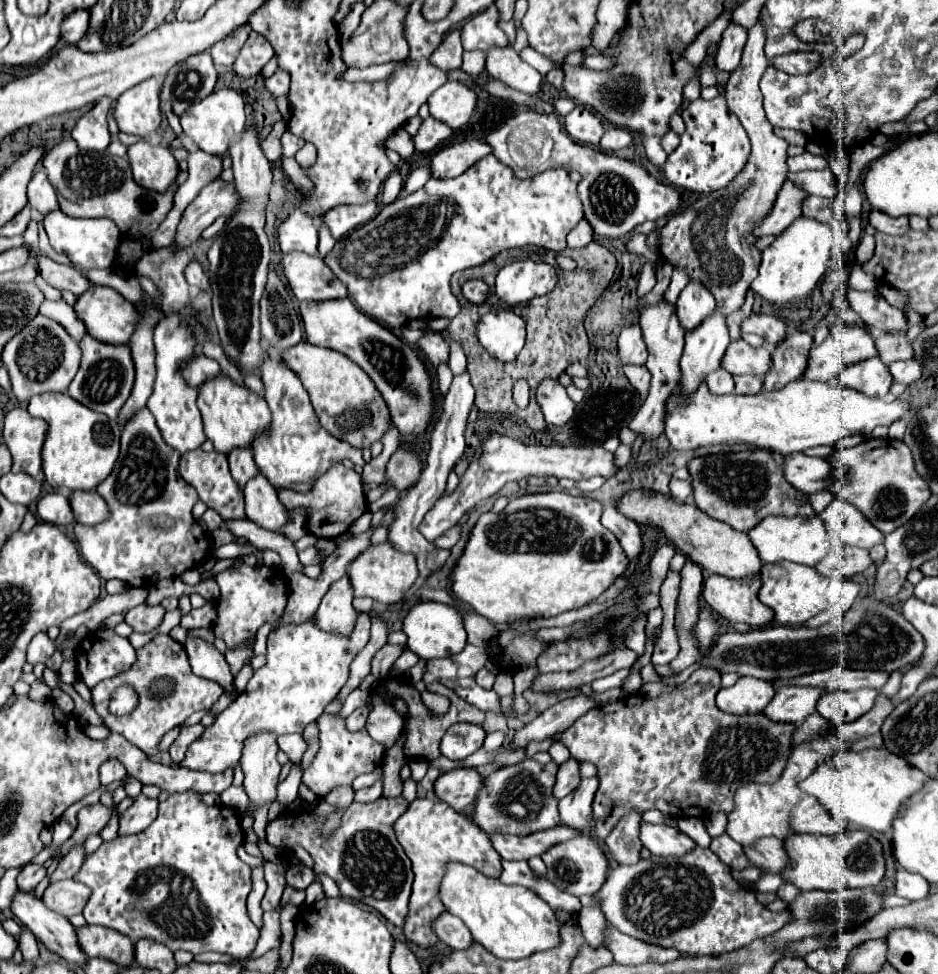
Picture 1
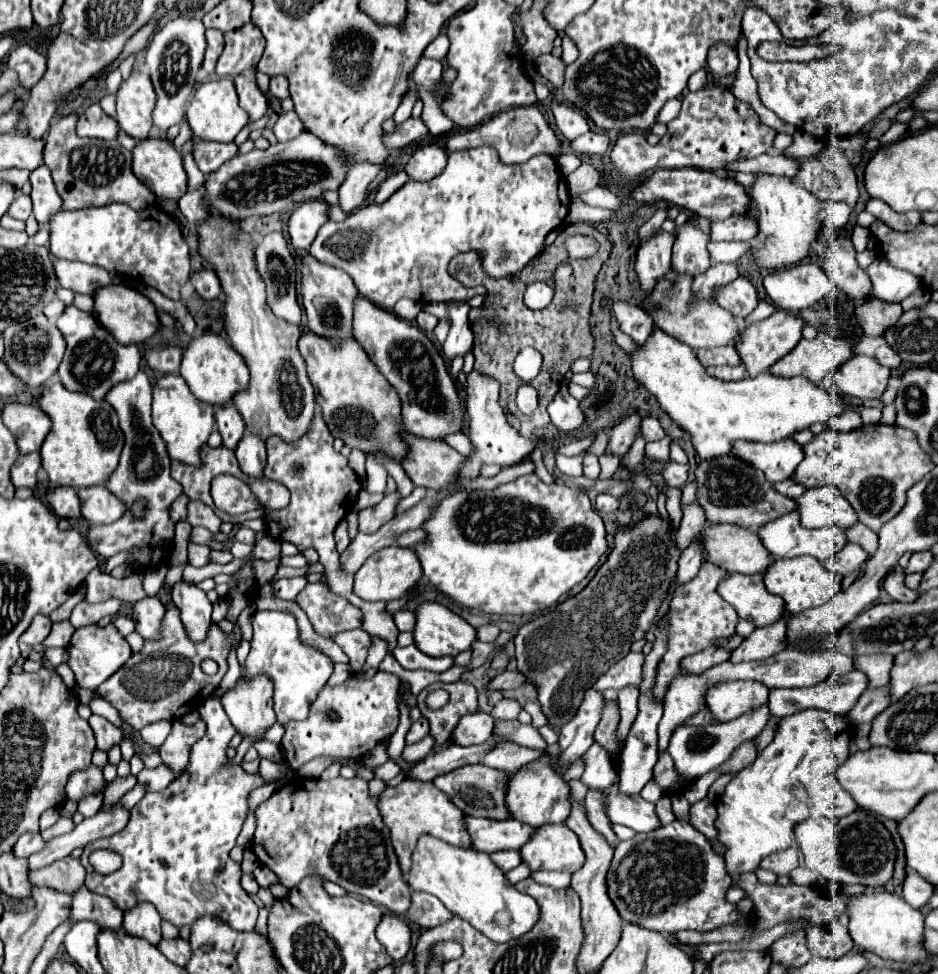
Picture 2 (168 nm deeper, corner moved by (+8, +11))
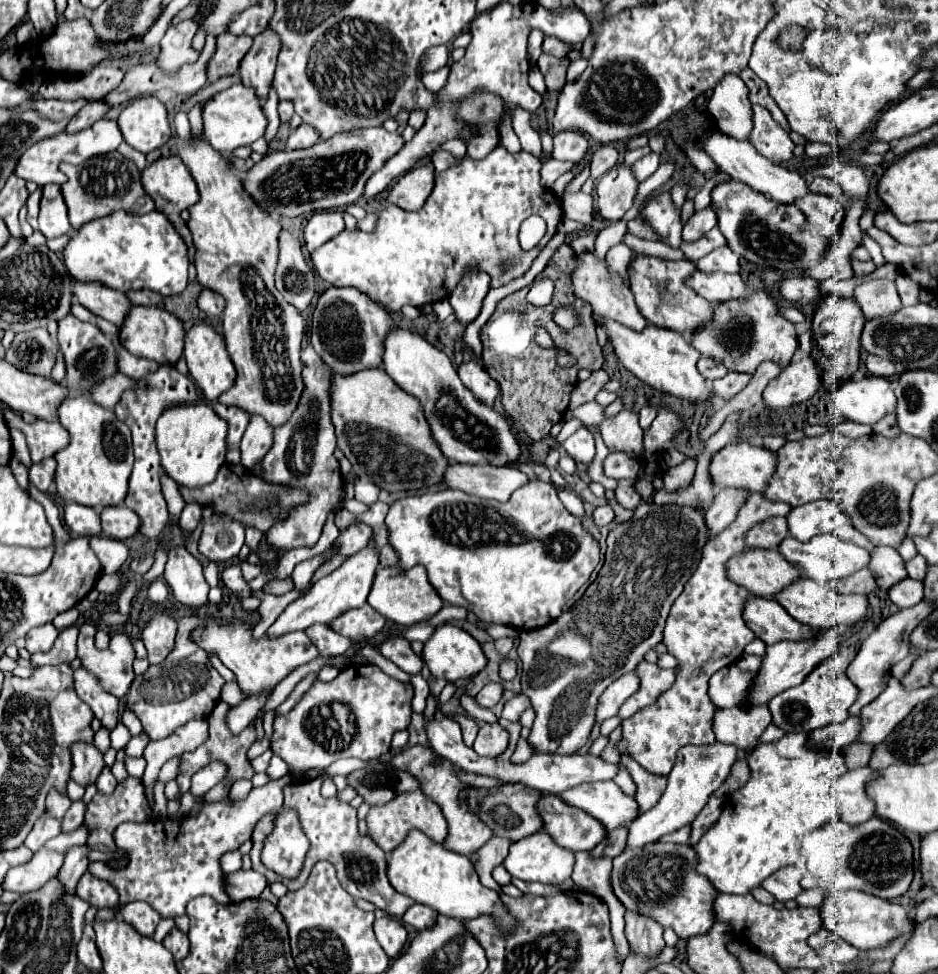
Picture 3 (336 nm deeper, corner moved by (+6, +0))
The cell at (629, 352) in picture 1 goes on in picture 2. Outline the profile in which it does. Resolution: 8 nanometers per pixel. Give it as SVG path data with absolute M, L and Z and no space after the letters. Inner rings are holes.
M616 302L612 310L620 330L628 334L636 344L644 344L654 328L654 322L650 320L650 316L640 306L630 306L626 302Z

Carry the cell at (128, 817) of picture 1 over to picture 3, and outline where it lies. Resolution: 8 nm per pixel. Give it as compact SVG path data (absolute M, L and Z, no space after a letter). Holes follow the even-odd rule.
M40 849L34 853L34 857L24 863L8 869L2 889L4 891L16 891L16 893L28 893L34 889L40 889L50 877L58 873L62 867L64 853L56 853L50 849Z

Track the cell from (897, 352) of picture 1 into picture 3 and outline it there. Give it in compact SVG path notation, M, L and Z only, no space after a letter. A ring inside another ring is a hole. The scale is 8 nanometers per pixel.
M864 281L856 287L854 297L862 307L864 317L888 317L902 309L894 281Z

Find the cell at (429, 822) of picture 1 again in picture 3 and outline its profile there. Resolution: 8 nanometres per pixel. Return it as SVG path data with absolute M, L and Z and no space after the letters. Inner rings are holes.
M422 791L400 793L384 805L370 807L370 811L366 815L366 825L368 825L370 837L374 837L374 841L380 845L380 849L384 853L390 853L394 847L398 847L410 829L422 829L422 833L426 833L430 839L434 839L438 843L444 841L446 829L448 829L448 823L444 819L440 807L434 801L430 801Z

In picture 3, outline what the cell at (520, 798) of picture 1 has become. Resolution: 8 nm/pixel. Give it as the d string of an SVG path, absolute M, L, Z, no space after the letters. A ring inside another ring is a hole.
M546 795L538 809L542 809L544 829L560 847L590 851L606 837L606 827L600 821L580 809L570 809L556 795Z

